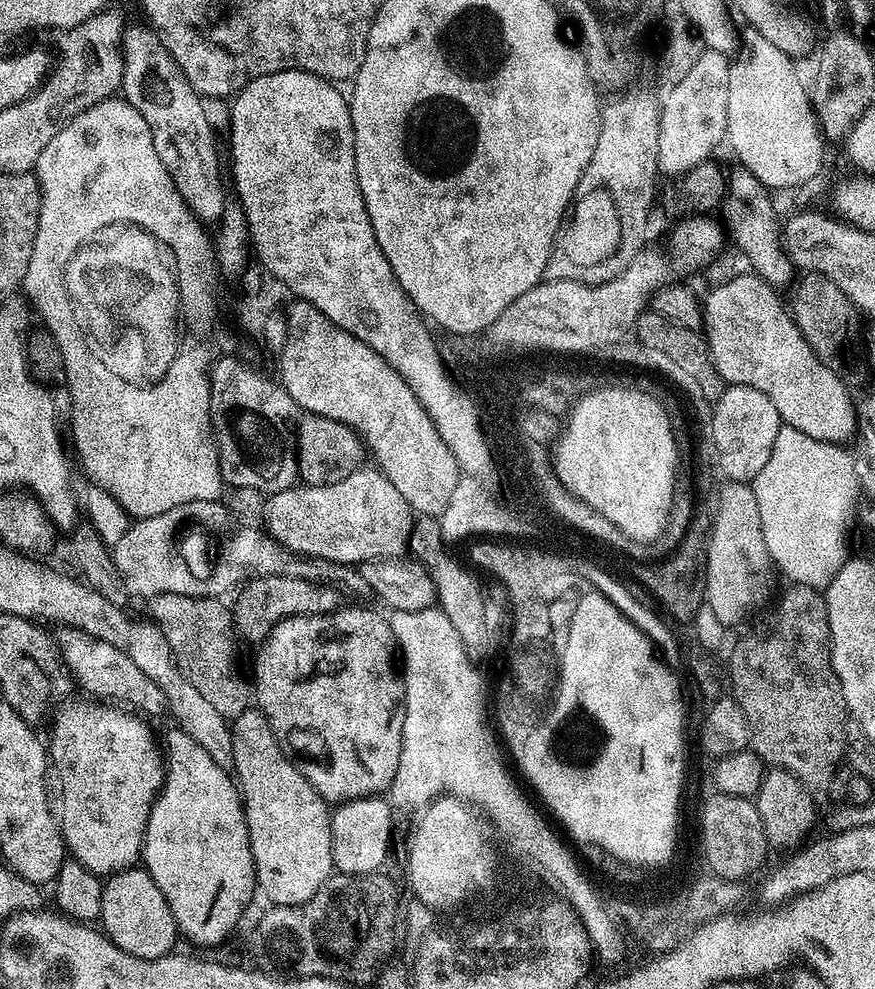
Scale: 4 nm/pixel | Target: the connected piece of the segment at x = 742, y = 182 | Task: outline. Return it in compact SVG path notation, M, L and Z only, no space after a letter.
M736 166L733 172L726 180L726 191L724 193L723 203L718 209L719 219L722 221L723 227L726 229L727 235L744 251L746 259L752 263L751 271L765 280L766 283L772 285L777 290L784 290L793 283L794 265L788 253L784 250L782 243L782 220L776 217L776 208L772 205L769 189L765 188L762 182L758 182L758 178L754 178L750 174L750 170L746 170L742 166Z

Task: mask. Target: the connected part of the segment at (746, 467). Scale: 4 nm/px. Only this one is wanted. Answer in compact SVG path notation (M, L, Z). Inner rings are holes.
M727 385L713 408L712 440L718 466L727 481L750 484L766 466L783 420L774 402L752 386Z

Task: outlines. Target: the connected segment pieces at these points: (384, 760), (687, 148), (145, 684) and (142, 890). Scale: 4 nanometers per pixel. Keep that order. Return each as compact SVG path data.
M341 606L336 611L327 612L321 616L291 616L275 624L271 634L263 640L255 652L255 703L270 722L282 750L288 755L288 761L304 775L306 782L310 782L310 786L314 786L314 790L318 790L321 798L332 806L339 806L345 800L357 800L363 796L380 796L387 793L391 782L394 781L399 756L402 754L404 716L404 684L398 675L397 665L396 668L392 665L392 655L397 655L398 647L389 624L389 617L384 614L379 616L372 608L347 608L347 606Z
M711 50L701 51L700 57L687 72L682 82L671 85L667 89L668 97L663 97L660 105L660 126L658 128L658 166L661 177L675 178L684 176L694 166L713 159L716 147L725 143L728 135L728 119L726 105L730 103L730 60L725 53Z
M61 627L59 632L58 643L64 656L64 664L71 672L73 681L79 687L81 684L92 695L89 697L135 710L148 718L165 715L166 701L162 690L154 686L154 682L150 682L150 678L146 678L146 674L138 670L134 661L122 650L118 650L118 646L110 646L110 642L102 642L77 628Z
M143 870L115 872L112 877L104 880L102 931L114 943L119 944L122 951L134 958L147 960L169 955L178 941L174 914L168 911L166 898L161 896L150 874Z

